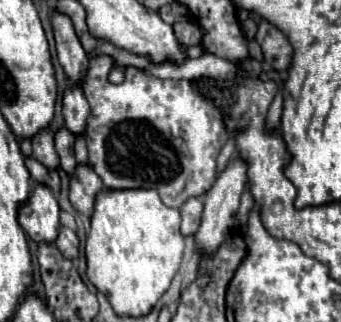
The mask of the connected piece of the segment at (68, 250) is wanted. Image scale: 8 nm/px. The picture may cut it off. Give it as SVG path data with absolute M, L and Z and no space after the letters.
M61 226L59 236L57 236L57 240L55 240L55 246L57 246L67 258L77 258L79 240L77 240L77 234L75 234L71 228Z

